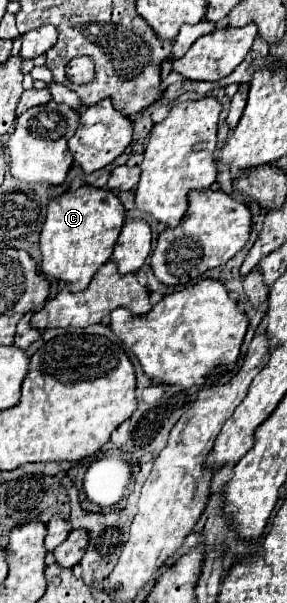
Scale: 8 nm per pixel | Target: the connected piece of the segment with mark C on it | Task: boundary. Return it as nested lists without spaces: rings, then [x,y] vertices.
[[[81,186],[75,192],[65,192],[49,202],[47,220],[39,234],[41,272],[47,278],[71,284],[73,292],[89,286],[93,274],[111,258],[115,240],[123,228],[125,214],[121,200],[105,188]]]

